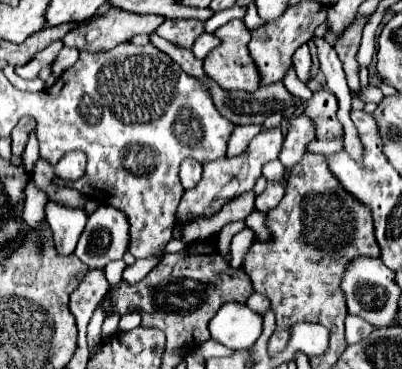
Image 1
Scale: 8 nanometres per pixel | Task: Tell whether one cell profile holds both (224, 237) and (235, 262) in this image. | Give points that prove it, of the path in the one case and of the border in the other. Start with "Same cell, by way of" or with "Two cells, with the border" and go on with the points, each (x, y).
Two cells, with the border (228, 259), (230, 256), (230, 244), (232, 242), (232, 239), (246, 227)

